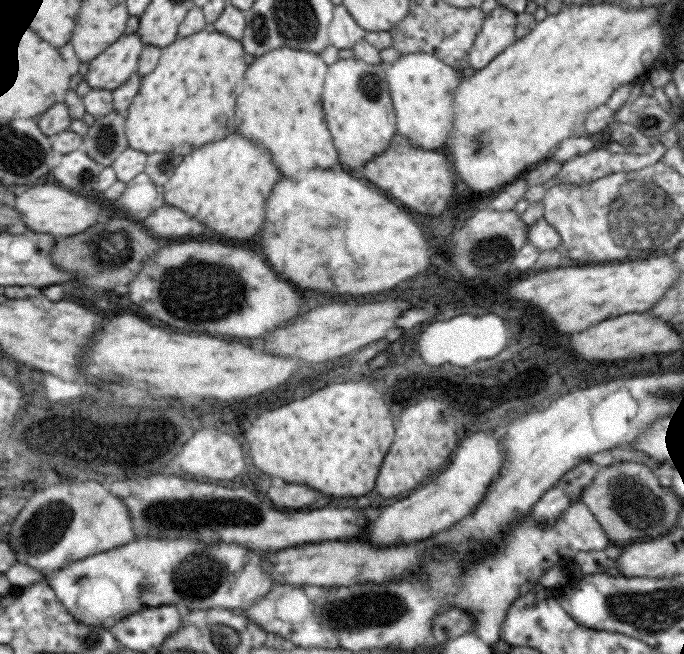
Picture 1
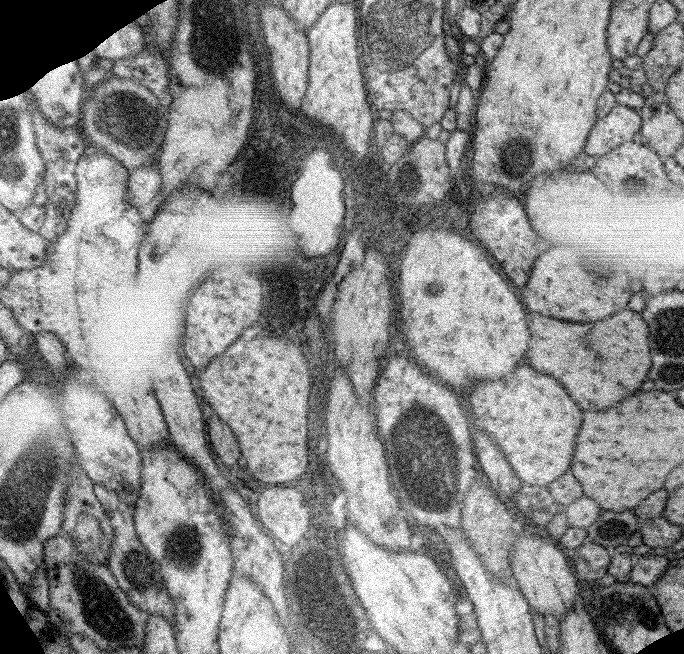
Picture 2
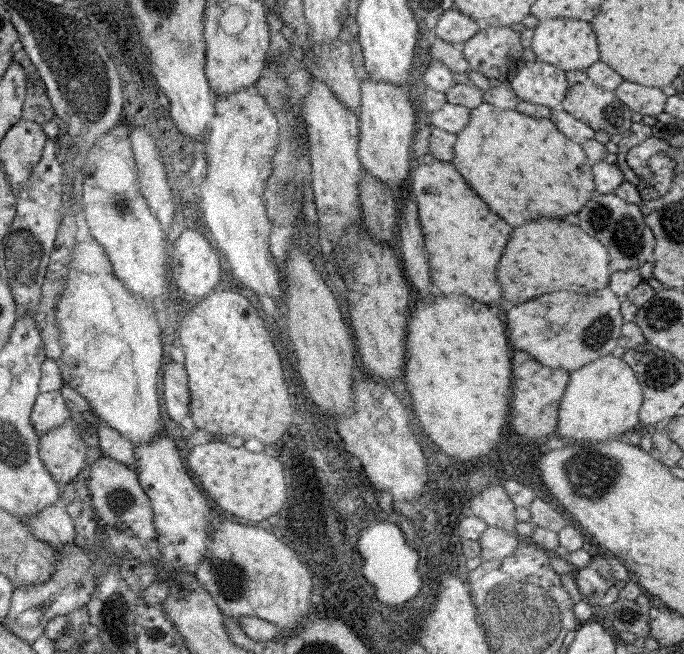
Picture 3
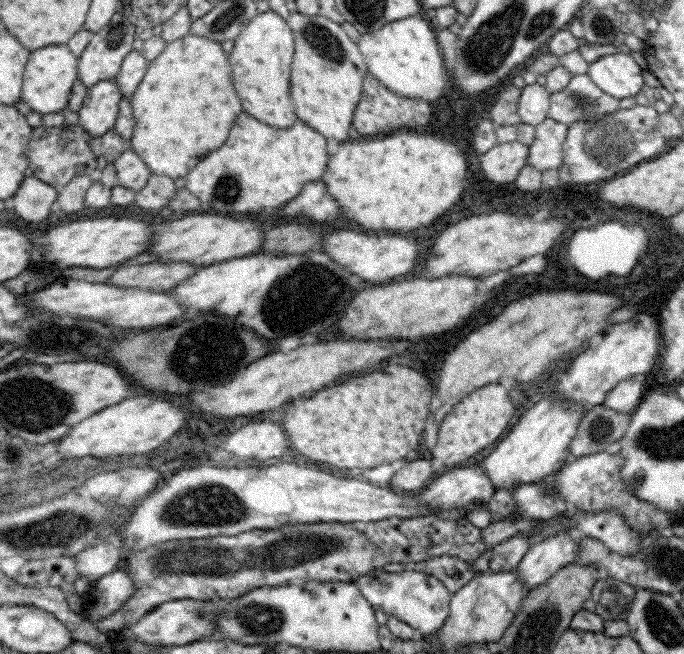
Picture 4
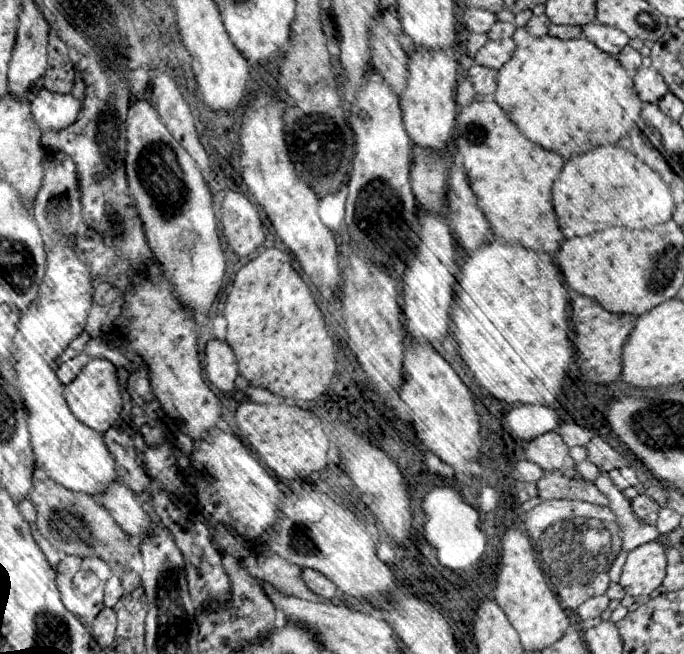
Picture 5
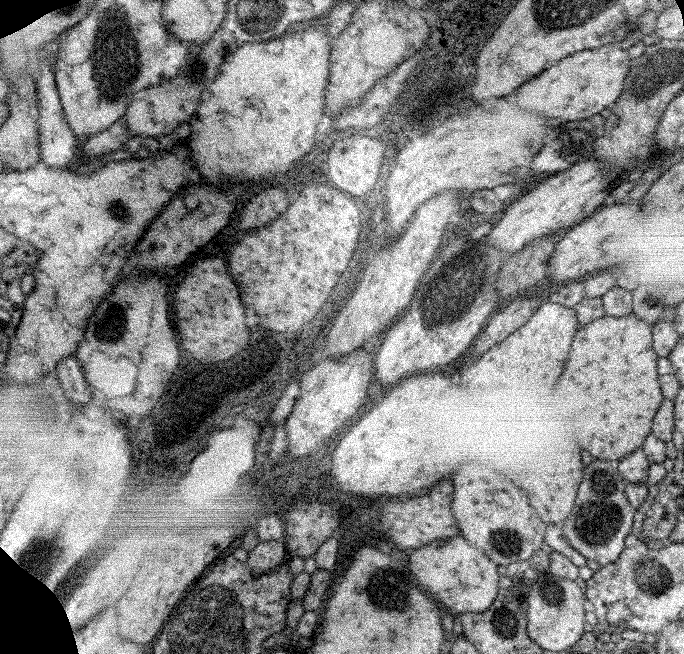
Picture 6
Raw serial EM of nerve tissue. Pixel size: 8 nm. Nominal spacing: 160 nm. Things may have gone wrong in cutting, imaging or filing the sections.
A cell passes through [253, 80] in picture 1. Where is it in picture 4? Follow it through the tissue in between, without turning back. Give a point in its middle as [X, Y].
[261, 64]

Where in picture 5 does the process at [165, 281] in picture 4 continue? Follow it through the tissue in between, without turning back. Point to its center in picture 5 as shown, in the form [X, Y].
[388, 56]

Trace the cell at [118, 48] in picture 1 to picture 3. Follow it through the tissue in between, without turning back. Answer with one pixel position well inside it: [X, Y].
[536, 82]

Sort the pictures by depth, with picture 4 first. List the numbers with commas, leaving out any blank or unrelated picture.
4, 5, 3, 6, 2, 1

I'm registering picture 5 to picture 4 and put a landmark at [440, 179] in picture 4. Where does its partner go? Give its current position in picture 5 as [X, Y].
[537, 396]

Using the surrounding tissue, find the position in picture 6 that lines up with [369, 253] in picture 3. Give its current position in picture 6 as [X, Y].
[458, 317]

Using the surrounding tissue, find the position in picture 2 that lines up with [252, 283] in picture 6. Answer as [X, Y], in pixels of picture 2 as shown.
[241, 360]

